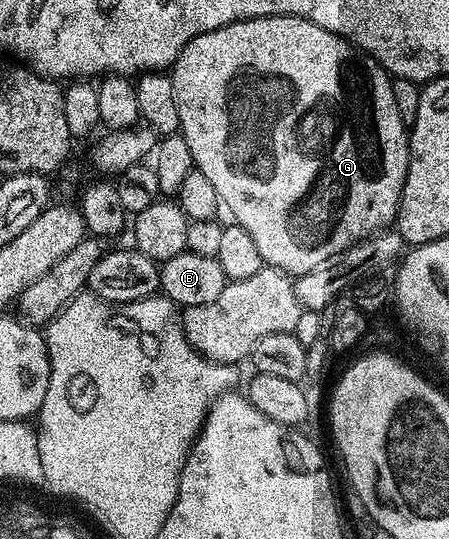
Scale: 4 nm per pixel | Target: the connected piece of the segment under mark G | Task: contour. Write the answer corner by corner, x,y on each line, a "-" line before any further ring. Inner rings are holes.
257,16
251,20
237,20
192,38
192,42
188,42
174,60
172,79
176,90
176,110
180,110
180,135
184,142
188,142
194,168
212,182
221,207
234,215
231,216
233,223
248,230
252,242
256,242
256,250
260,250
263,265
278,268
297,278
349,253
353,244
368,239
375,232
389,229
395,223
410,165
408,126
400,118
400,110
396,110
390,73
373,56
355,48
349,40
299,16

